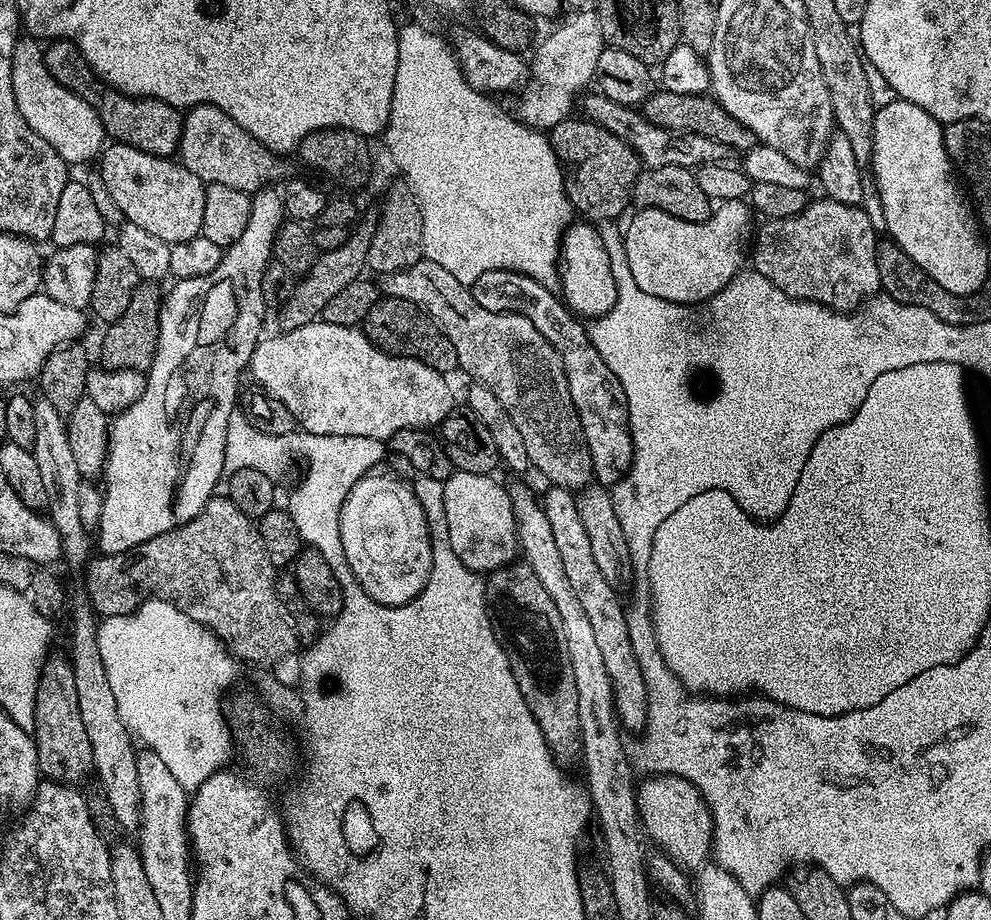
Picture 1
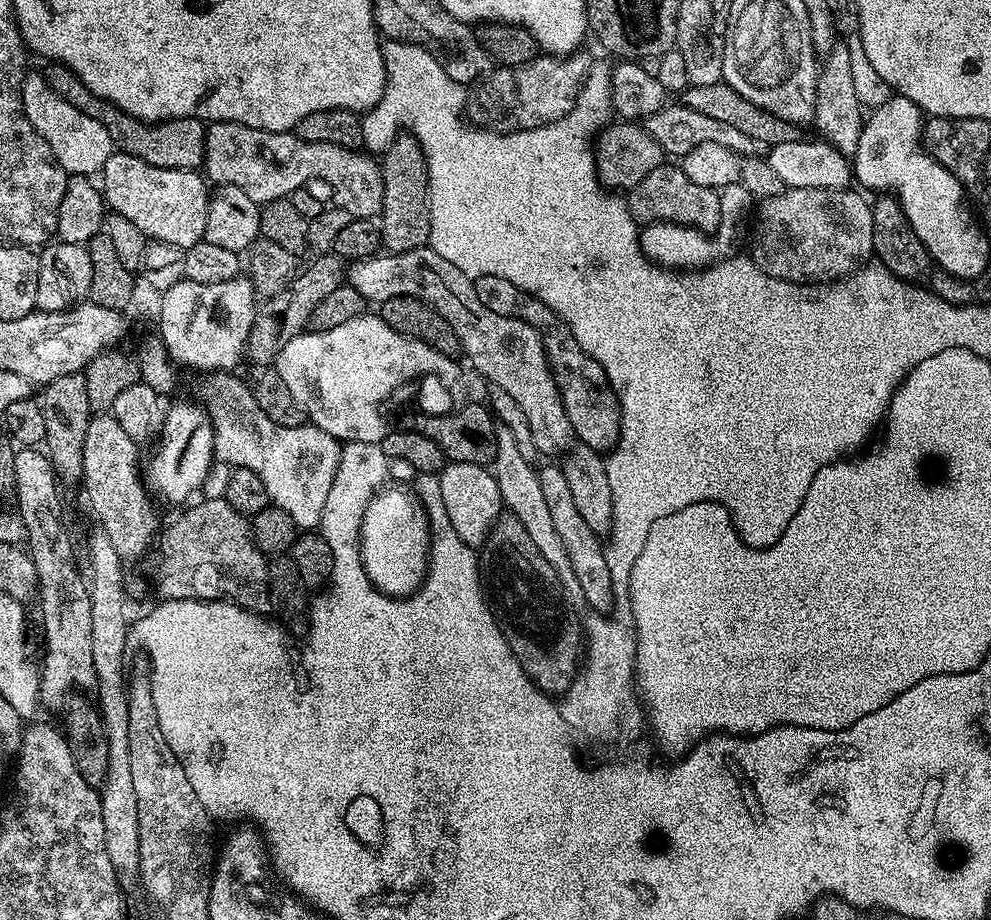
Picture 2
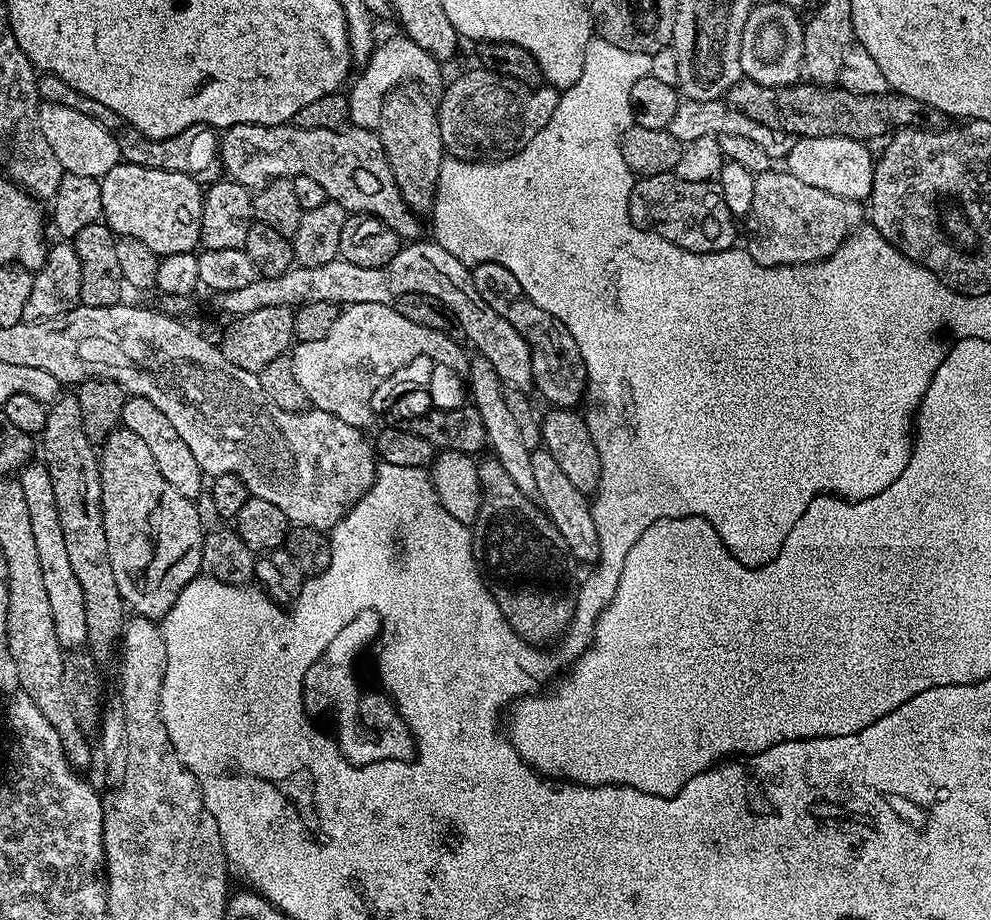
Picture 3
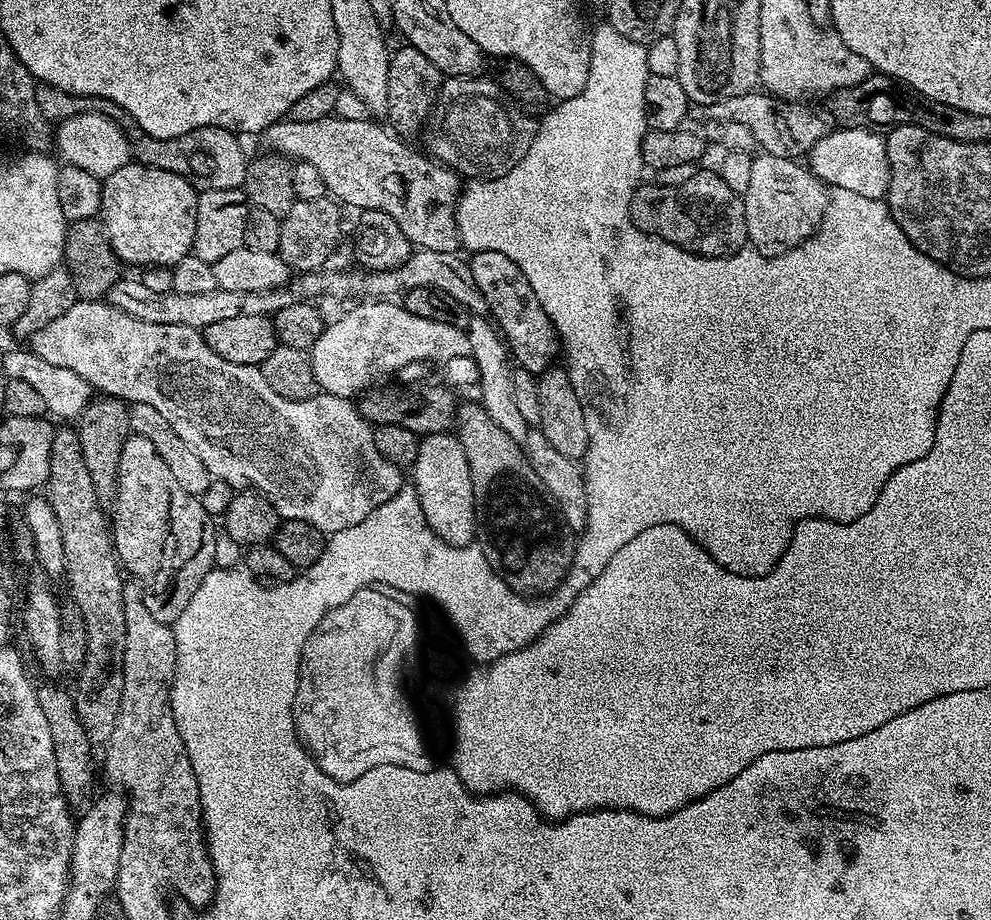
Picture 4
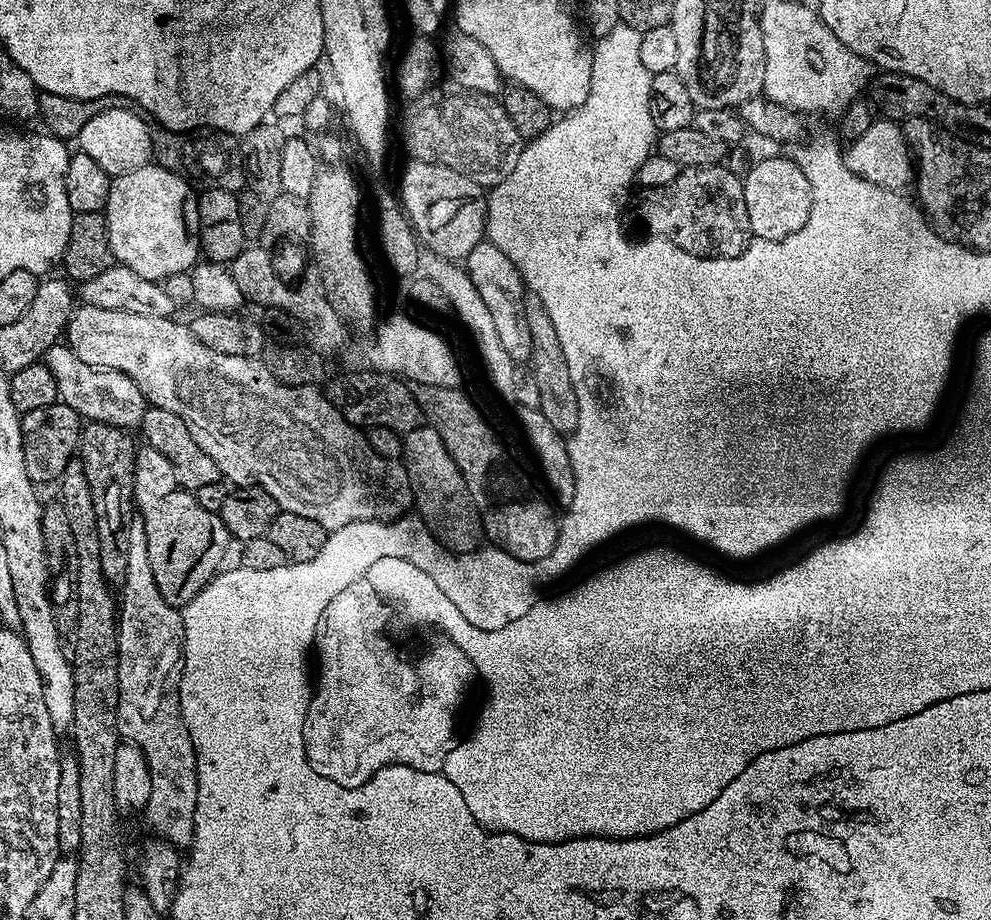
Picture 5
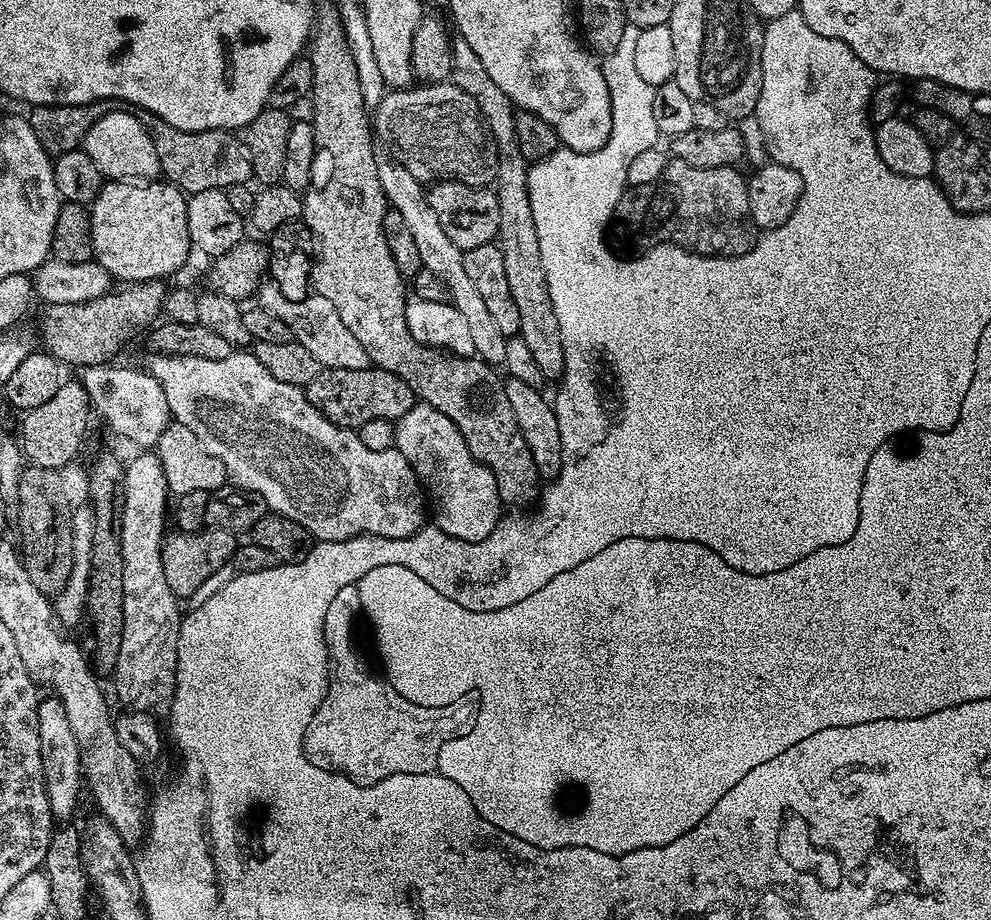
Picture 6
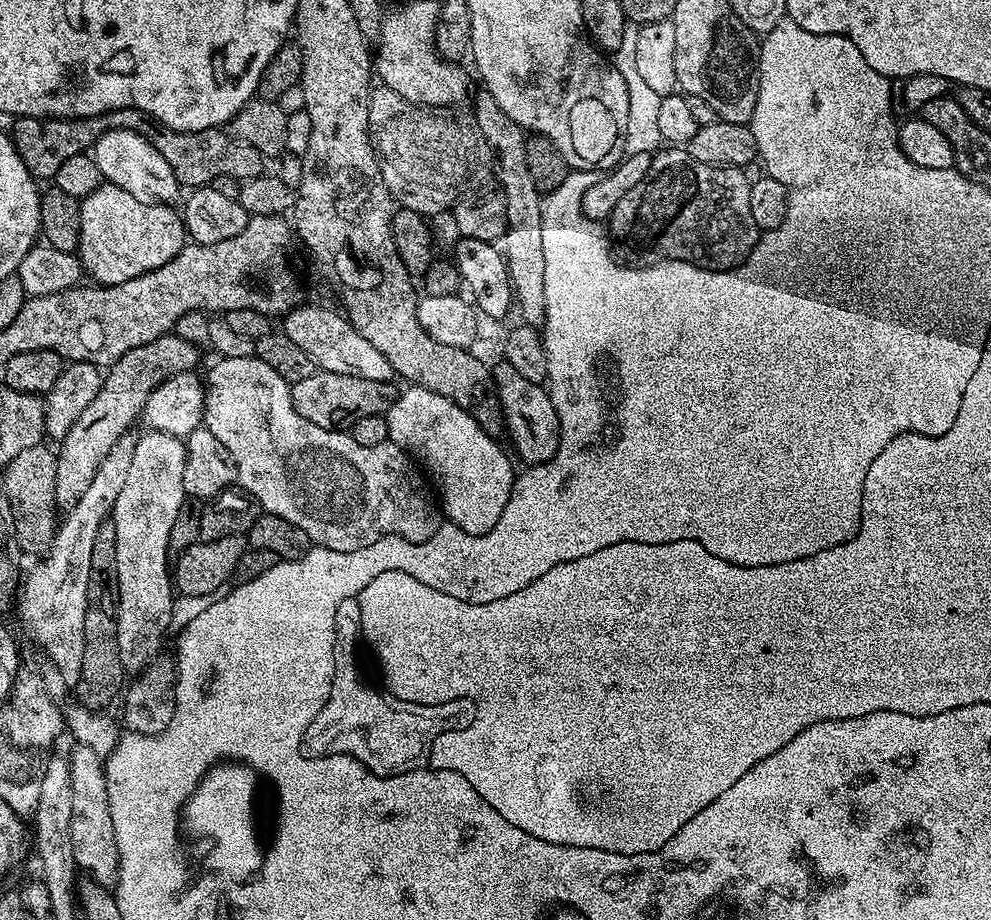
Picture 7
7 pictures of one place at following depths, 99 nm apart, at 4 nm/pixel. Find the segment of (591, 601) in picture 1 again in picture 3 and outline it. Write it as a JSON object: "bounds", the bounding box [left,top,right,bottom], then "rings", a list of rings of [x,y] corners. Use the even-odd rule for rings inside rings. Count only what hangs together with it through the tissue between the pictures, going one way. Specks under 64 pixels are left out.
{"bounds":[530,450,600,566],"rings":[[[537,450],[532,453],[530,466],[534,473],[534,492],[538,497],[538,503],[551,520],[552,525],[562,534],[562,538],[568,547],[568,553],[573,561],[592,566],[600,560],[600,539],[598,538],[598,526],[594,526],[594,514],[589,497],[578,486],[570,483],[570,478],[554,462],[554,454],[547,450]]]}

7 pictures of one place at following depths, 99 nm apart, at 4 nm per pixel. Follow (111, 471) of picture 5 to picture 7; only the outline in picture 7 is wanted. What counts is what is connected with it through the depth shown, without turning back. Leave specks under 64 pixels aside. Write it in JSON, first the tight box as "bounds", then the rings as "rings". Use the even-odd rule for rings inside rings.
{"bounds":[75,518,126,709],"rings":[[[109,518],[102,522],[102,526],[98,526],[98,534],[94,538],[94,550],[90,554],[90,586],[84,623],[84,653],[78,679],[75,681],[77,682],[75,699],[88,709],[110,709],[108,707],[118,700],[126,688],[126,673],[122,666],[122,658],[118,654],[118,626],[114,615],[114,604],[110,599],[110,590],[115,589],[116,586],[117,554],[118,542],[114,534],[114,522]]]}

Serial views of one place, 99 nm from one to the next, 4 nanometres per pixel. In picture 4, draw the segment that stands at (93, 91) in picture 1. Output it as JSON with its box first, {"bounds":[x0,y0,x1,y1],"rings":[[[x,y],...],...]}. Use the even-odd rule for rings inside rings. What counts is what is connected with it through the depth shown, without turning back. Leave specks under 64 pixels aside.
{"bounds":[36,83,250,190],"rings":[[[37,83],[36,97],[38,110],[42,110],[42,118],[46,118],[53,126],[78,114],[102,114],[110,118],[122,131],[127,132],[128,145],[132,148],[131,159],[135,163],[145,164],[158,170],[170,170],[170,174],[178,174],[186,178],[197,190],[239,188],[248,173],[250,160],[249,157],[244,157],[244,148],[240,145],[241,137],[235,132],[227,132],[224,128],[199,128],[190,134],[182,134],[179,138],[163,140],[154,138],[135,127],[132,119],[112,100],[70,94],[66,90],[58,90],[54,86],[41,83]]]}

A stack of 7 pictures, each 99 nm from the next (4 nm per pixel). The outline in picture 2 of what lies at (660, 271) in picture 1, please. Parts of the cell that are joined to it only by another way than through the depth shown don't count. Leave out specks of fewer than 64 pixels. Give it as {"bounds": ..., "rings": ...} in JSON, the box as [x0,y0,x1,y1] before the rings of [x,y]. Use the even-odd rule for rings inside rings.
{"bounds":[640,182,755,270],"rings":[[[741,182],[726,185],[720,191],[722,220],[713,233],[703,233],[696,228],[686,228],[680,224],[654,223],[645,225],[640,233],[640,245],[643,252],[653,263],[670,270],[699,270],[720,260],[729,259],[737,253],[743,234],[754,212],[755,197]]]}

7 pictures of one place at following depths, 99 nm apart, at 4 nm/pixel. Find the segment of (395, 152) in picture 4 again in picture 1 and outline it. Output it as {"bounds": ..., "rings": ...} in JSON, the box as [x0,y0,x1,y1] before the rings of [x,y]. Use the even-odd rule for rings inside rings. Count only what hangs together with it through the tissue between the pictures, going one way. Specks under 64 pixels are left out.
{"bounds":[178,104,283,194],"rings":[[[195,104],[183,113],[183,117],[178,160],[205,186],[221,184],[255,194],[260,189],[269,187],[273,183],[271,180],[276,180],[283,174],[281,157],[271,152],[262,142],[258,142],[246,130],[242,130],[242,126],[238,126],[238,122],[230,118],[230,114],[218,110],[218,106]]]}

